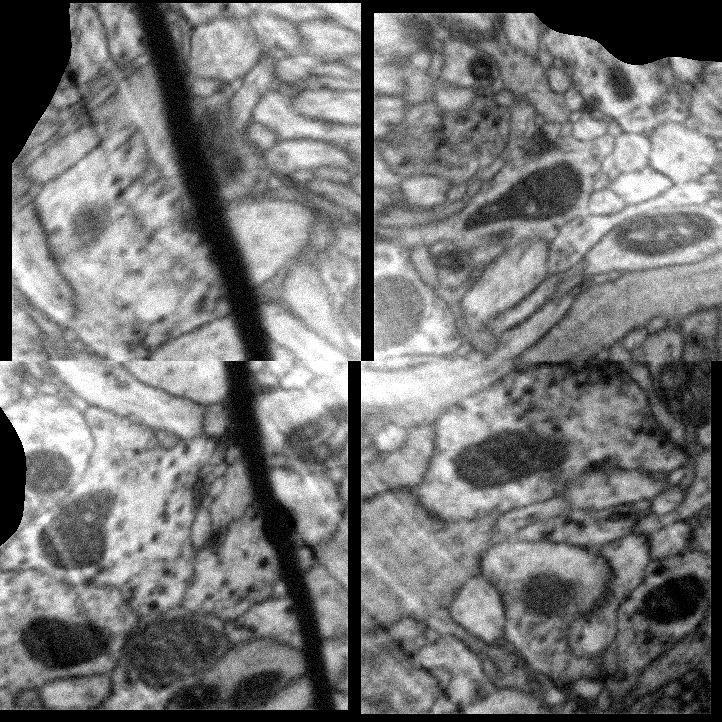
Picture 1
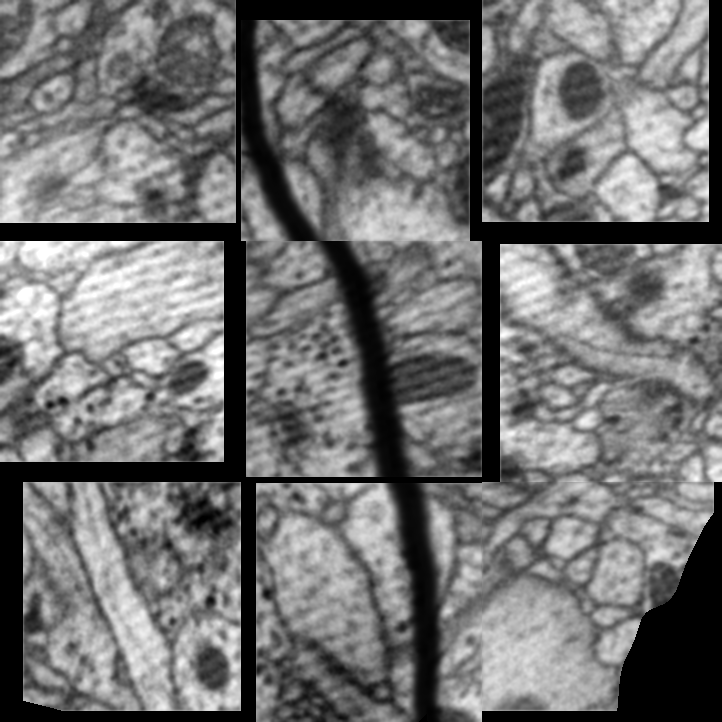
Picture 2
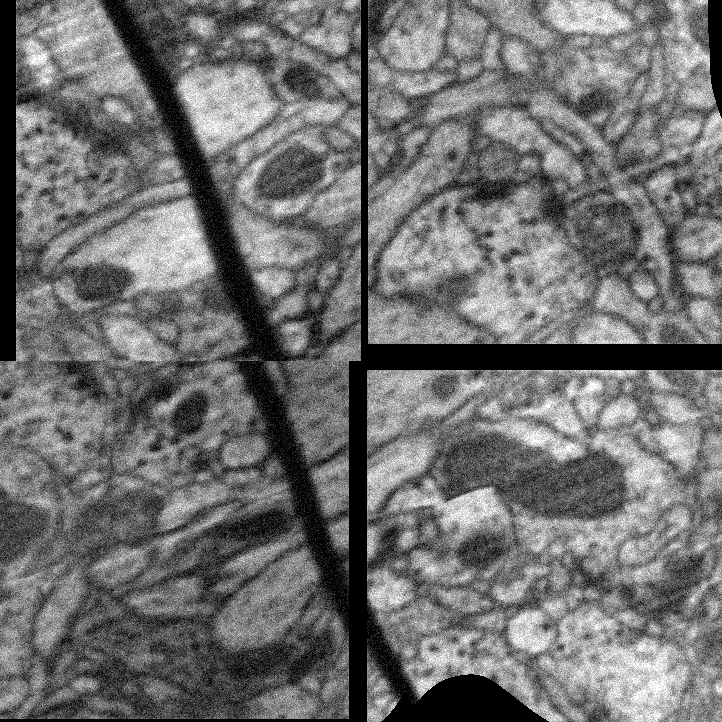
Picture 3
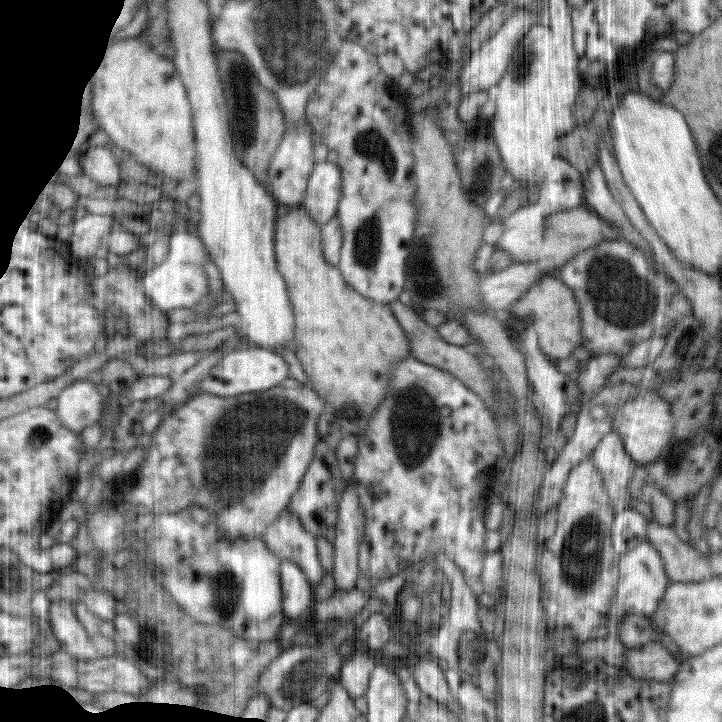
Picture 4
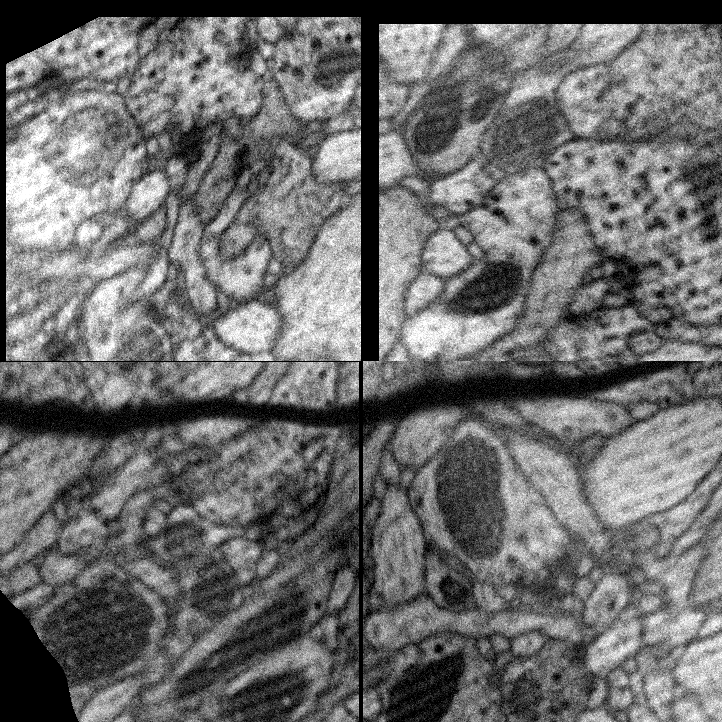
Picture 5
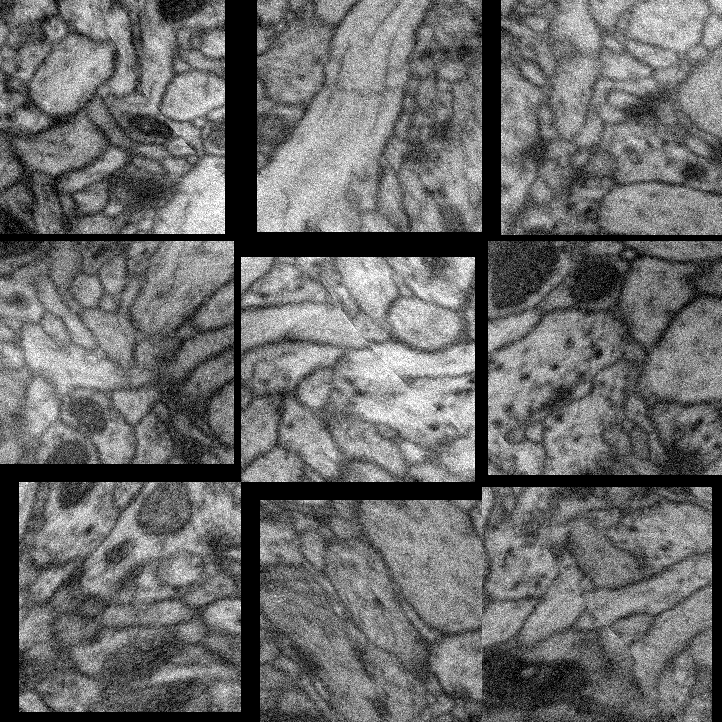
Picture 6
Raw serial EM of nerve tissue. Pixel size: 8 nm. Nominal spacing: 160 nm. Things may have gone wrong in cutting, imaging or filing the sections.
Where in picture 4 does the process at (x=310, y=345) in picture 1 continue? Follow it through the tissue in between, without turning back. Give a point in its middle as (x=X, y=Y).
(x=501, y=289)

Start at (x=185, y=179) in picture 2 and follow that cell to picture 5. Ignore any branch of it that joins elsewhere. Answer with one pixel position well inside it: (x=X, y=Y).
(x=243, y=277)

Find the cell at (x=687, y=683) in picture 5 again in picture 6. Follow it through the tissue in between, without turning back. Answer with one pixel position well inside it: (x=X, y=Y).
(x=675, y=22)

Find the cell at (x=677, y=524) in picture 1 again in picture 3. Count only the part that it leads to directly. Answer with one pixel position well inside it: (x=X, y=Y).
(x=621, y=412)

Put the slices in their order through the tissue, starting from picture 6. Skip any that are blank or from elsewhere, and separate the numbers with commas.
6, 2, 5, 1, 4, 3

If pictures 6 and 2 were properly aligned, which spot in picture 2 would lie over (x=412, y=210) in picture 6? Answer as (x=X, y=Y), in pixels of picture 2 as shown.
(x=454, y=349)

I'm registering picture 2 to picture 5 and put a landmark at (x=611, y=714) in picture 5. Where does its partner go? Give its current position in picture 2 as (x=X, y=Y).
(x=684, y=470)

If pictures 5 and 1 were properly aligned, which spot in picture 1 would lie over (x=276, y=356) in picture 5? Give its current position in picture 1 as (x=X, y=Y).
(x=458, y=562)

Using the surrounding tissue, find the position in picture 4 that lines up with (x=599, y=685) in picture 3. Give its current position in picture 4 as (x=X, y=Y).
(x=6, y=467)

